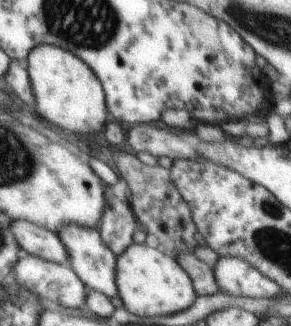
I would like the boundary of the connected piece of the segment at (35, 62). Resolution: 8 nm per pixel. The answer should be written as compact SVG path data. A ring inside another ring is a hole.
M42 44L30 51L26 60L27 76L35 101L35 116L72 133L96 133L106 119L104 85L78 56L61 47Z

